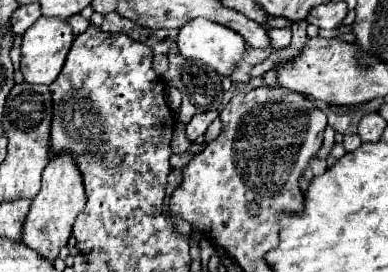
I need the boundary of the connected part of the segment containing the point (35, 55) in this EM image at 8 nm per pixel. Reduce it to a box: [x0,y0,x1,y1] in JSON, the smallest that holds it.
[21,16,75,84]

